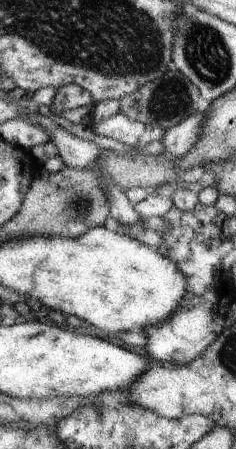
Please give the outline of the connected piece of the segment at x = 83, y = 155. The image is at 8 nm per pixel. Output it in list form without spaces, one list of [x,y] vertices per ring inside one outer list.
[[[38,111],[27,114],[26,119],[45,127],[50,132],[51,142],[59,149],[64,165],[89,168],[98,159],[101,149],[93,141],[75,136]]]

